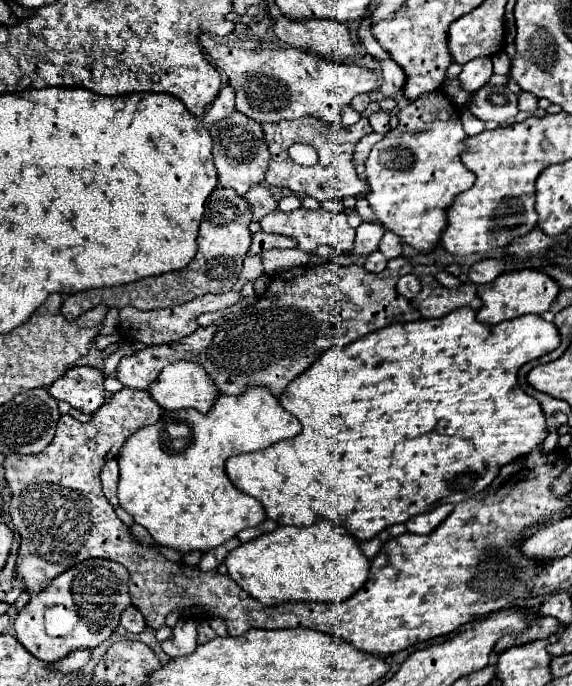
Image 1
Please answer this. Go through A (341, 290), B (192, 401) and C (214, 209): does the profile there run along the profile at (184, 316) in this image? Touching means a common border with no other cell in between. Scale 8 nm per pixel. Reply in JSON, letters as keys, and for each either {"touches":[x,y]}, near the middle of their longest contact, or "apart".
{"A":{"touches":[163,344]},"B":"apart","C":{"touches":[188,300]}}

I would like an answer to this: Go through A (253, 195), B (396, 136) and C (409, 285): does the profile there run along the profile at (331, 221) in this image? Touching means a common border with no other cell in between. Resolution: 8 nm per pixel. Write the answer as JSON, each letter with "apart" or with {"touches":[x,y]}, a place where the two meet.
{"A":{"touches":[267,214]},"B":"apart","C":"apart"}

